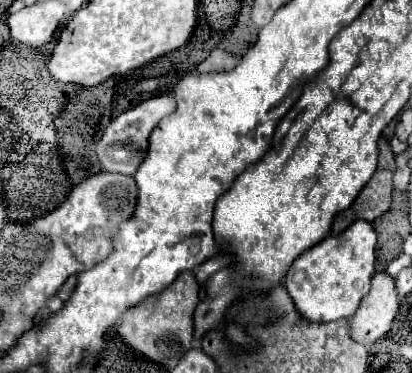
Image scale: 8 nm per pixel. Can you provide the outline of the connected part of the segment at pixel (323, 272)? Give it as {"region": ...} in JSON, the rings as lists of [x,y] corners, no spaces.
{"region":[[[365,219],[351,223],[339,235],[327,235],[321,243],[301,253],[285,275],[287,291],[295,305],[309,321],[335,321],[351,319],[361,299],[369,291],[371,277],[375,275],[375,243],[377,233]]]}

